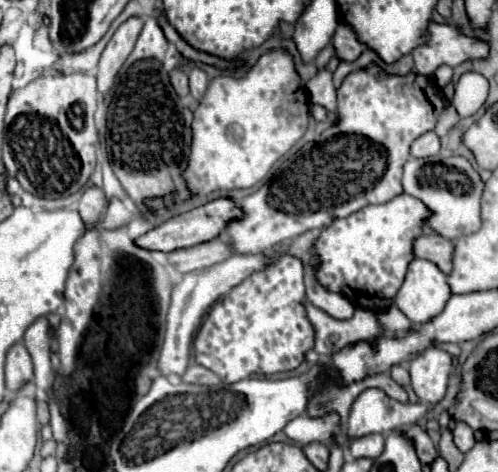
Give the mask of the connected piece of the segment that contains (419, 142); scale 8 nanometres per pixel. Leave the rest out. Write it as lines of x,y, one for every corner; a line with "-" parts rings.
434,131
420,135
414,143
412,143
412,157
432,157
440,151
440,139

